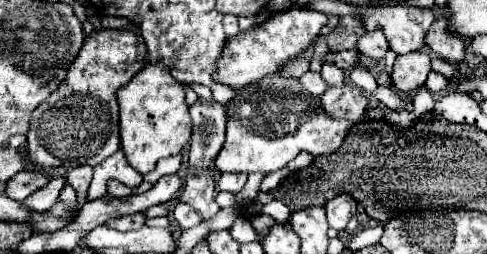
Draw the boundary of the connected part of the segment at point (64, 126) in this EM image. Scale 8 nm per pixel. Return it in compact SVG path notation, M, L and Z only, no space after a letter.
M97 29L85 37L77 59L69 65L65 81L33 111L27 153L37 171L79 165L95 167L119 149L119 105L115 93L145 67L145 59L147 47L139 31Z

